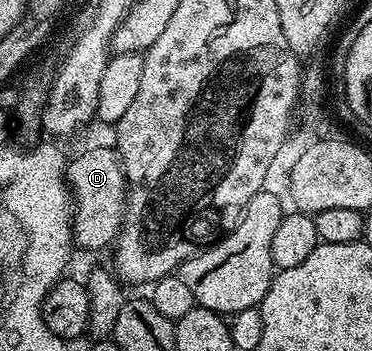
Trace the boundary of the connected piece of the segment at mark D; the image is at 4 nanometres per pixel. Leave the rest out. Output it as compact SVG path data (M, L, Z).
M98 145L95 149L86 149L78 158L71 160L66 167L66 180L70 186L73 200L76 202L74 214L74 240L77 248L102 249L113 246L118 233L122 230L122 220L126 214L126 194L128 186L126 175L122 171L122 160L118 157L117 148Z

